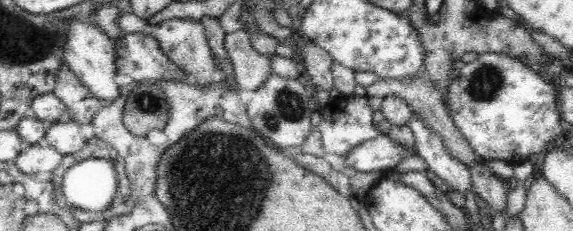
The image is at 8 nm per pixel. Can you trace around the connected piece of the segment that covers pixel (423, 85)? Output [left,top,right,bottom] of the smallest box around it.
[366,70,485,167]

